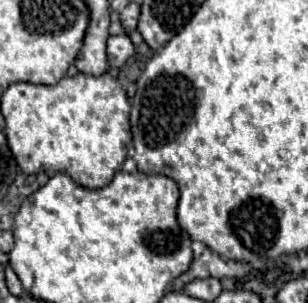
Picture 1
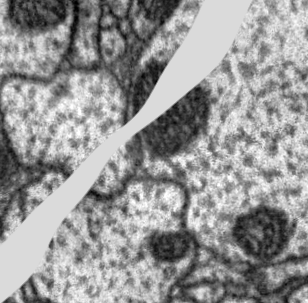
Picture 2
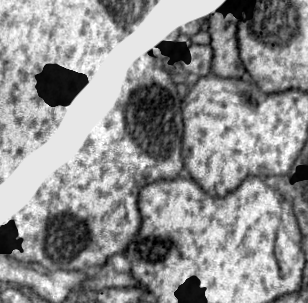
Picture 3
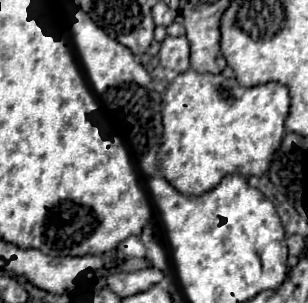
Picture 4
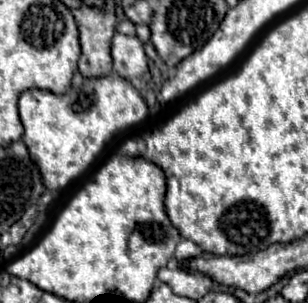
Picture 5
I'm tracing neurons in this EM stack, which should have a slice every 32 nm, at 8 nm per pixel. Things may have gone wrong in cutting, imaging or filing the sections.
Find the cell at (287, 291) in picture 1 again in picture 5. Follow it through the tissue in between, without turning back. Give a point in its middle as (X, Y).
(296, 292)

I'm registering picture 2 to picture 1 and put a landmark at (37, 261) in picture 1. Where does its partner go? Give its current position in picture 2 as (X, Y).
(53, 273)

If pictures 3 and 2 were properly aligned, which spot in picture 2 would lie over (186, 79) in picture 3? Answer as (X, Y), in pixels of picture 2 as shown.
(122, 66)

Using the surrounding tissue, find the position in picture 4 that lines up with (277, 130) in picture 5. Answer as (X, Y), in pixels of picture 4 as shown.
(34, 134)

